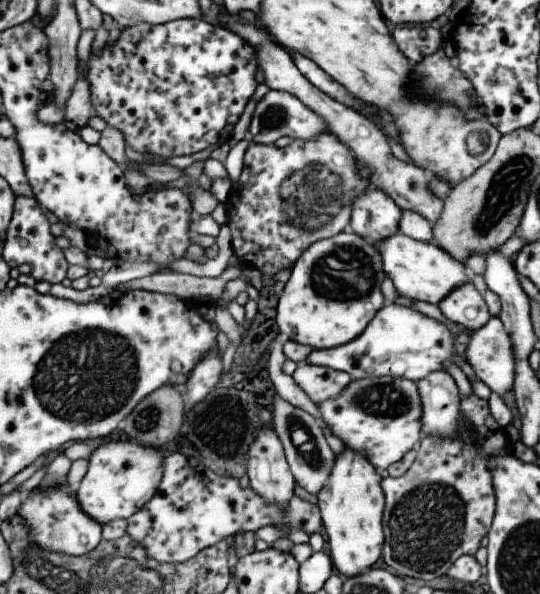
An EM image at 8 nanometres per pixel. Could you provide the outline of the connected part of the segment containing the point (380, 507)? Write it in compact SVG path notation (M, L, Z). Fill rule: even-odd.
M345 446L341 453L335 454L326 485L316 494L326 550L332 558L335 571L343 578L361 573L363 568L371 568L382 556L385 497L381 481L381 476L366 455Z

